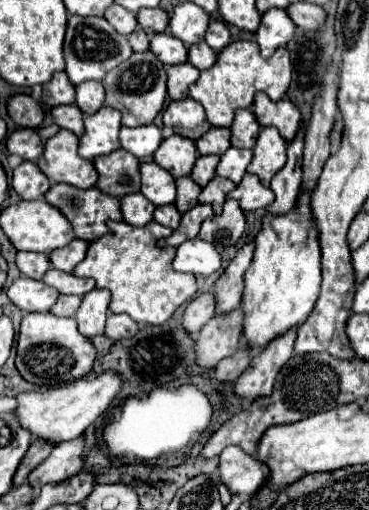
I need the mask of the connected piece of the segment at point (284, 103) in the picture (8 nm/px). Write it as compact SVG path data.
M257 93L253 101L253 113L261 127L277 127L285 141L291 141L301 125L301 113L289 99L273 101L267 95Z

